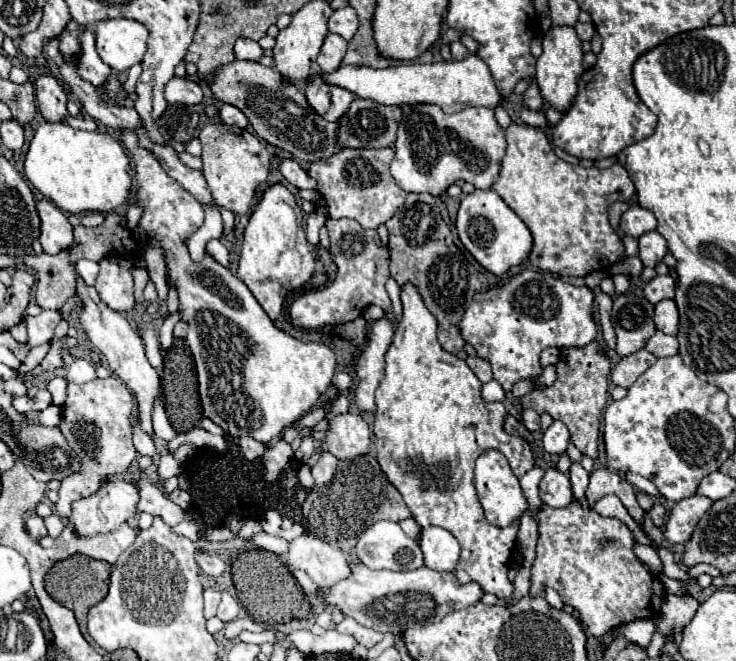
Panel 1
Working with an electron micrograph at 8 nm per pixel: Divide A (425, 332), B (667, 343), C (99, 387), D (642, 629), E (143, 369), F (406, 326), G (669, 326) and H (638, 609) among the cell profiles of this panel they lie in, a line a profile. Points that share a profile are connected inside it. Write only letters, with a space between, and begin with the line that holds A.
A F
B
C
D
E
G
H

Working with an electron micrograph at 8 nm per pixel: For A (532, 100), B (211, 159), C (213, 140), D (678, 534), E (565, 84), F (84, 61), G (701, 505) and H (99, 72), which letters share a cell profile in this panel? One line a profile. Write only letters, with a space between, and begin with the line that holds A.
A
B C
D G
E
F H

